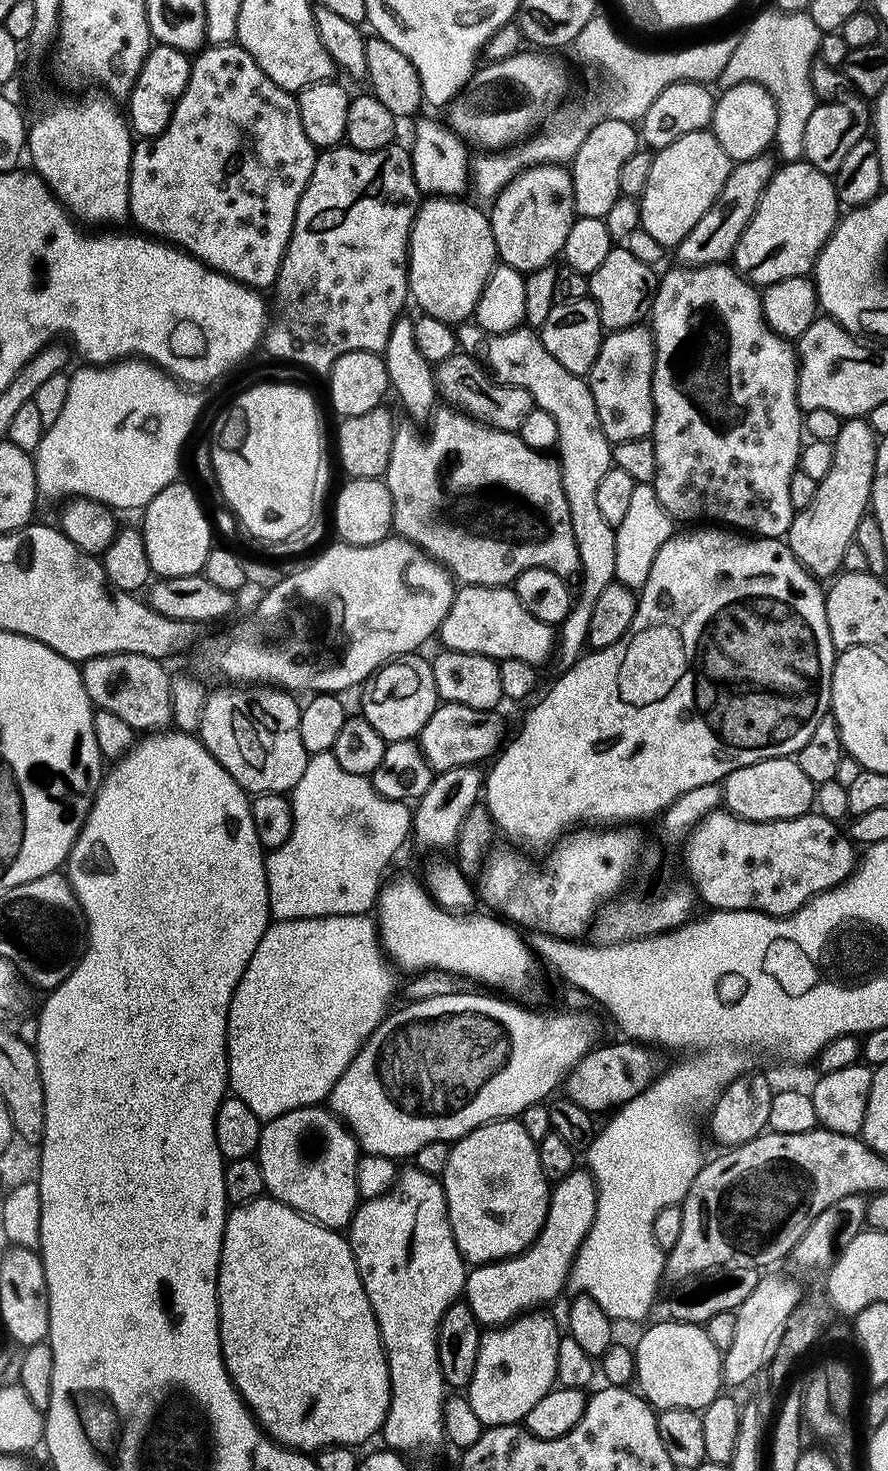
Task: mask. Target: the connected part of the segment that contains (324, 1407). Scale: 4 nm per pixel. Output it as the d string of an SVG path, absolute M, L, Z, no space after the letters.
M261 1198L251 1200L248 1204L235 1205L224 1220L216 1293L220 1307L220 1345L224 1365L238 1394L255 1416L257 1424L272 1437L275 1443L289 1450L299 1450L308 1454L313 1450L329 1448L331 1444L361 1446L360 1444L366 1443L375 1432L377 1435L383 1429L384 1419L390 1406L388 1363L384 1344L380 1340L378 1322L374 1318L370 1298L366 1298L366 1290L362 1286L362 1278L358 1274L358 1266L354 1262L354 1254L348 1245L347 1235L341 1234L337 1229L317 1224L315 1220L295 1212L293 1208L286 1206L280 1200Z

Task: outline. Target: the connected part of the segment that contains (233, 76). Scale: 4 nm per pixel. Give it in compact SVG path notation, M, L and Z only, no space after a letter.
M240 43L205 47L191 62L186 90L178 98L166 130L155 139L141 139L133 147L128 203L131 223L136 223L133 225L141 233L184 249L207 268L247 288L271 289L318 150L302 130L295 95L278 86Z

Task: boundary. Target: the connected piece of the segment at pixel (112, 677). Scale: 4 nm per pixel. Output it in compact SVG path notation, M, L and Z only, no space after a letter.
M106 654L83 661L80 673L86 694L97 709L105 708L123 718L137 733L151 734L167 729L172 721L170 672L159 660L146 654Z

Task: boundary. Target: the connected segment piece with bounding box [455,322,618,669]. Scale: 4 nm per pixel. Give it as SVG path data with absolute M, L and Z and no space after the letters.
M465 322L455 329L456 343L459 351L465 352L468 356L474 357L480 364L480 367L488 373L492 379L497 380L500 384L509 384L510 386L522 386L522 390L527 390L532 399L533 405L542 410L546 410L546 414L550 414L550 418L554 418L554 426L556 427L556 447L555 451L558 453L558 459L560 461L560 473L562 474L562 490L566 490L566 506L570 506L570 526L574 526L574 542L578 546L578 562L580 563L580 571L578 573L578 581L580 580L580 592L578 588L578 595L575 597L570 614L566 614L566 618L558 626L558 643L554 649L555 663L560 663L561 669L574 666L574 662L580 659L586 651L586 645L588 644L588 627L590 626L590 614L594 614L594 602L598 602L598 597L601 596L602 590L606 590L606 586L610 586L616 580L616 567L614 562L616 561L618 546L616 545L616 530L610 526L610 522L606 522L606 517L601 514L598 507L598 486L602 482L602 478L609 470L614 466L612 462L612 446L613 441L609 440L608 436L602 430L602 422L598 418L598 410L594 406L594 394L590 390L587 379L579 376L578 374L570 374L570 370L566 370L566 366L561 366L554 358L550 358L550 354L546 350L546 346L542 346L539 335L533 329L527 326L521 326L510 330L509 332L503 332L502 334L494 334L493 332L483 332L475 322Z

